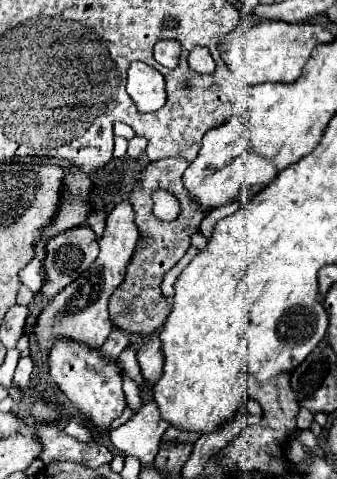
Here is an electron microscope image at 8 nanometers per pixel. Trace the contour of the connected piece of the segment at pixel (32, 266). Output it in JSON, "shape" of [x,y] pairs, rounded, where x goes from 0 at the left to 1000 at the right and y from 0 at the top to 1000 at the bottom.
{"shape":[[[101,534],[101,543],[59,568],[59,585],[71,597],[83,597],[101,614],[119,610],[125,580],[119,580],[119,555],[125,555],[125,534]]]}

